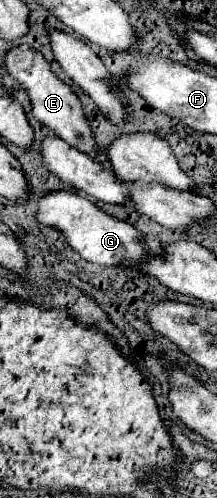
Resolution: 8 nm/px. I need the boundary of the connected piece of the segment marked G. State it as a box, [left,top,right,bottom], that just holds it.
[36,190,148,266]

